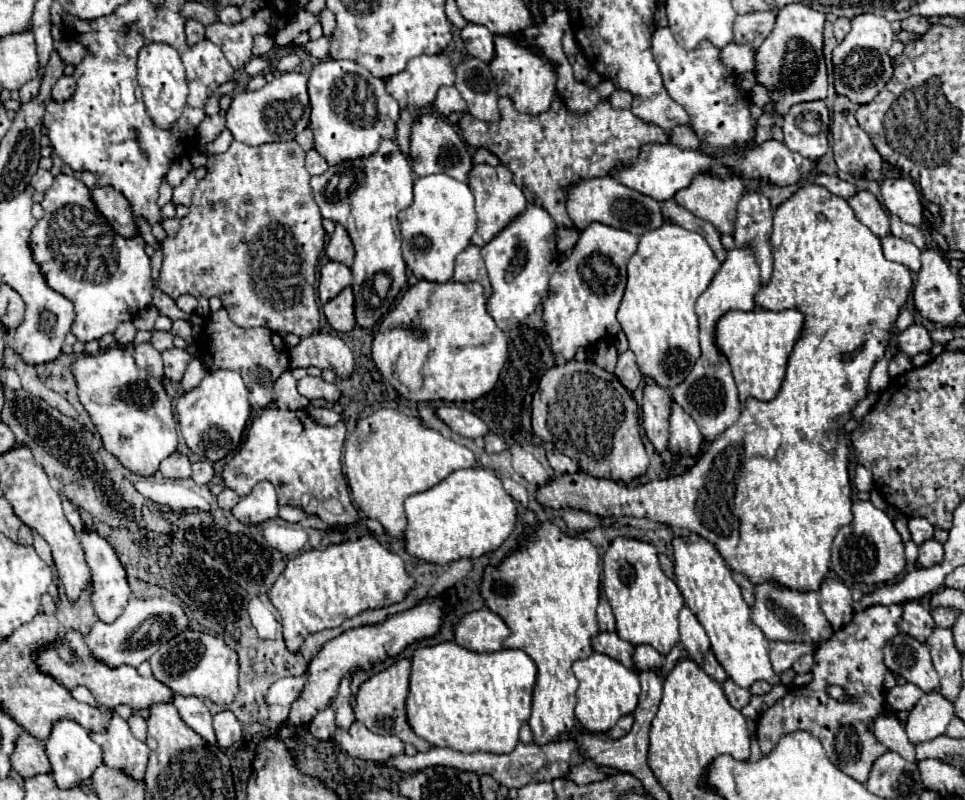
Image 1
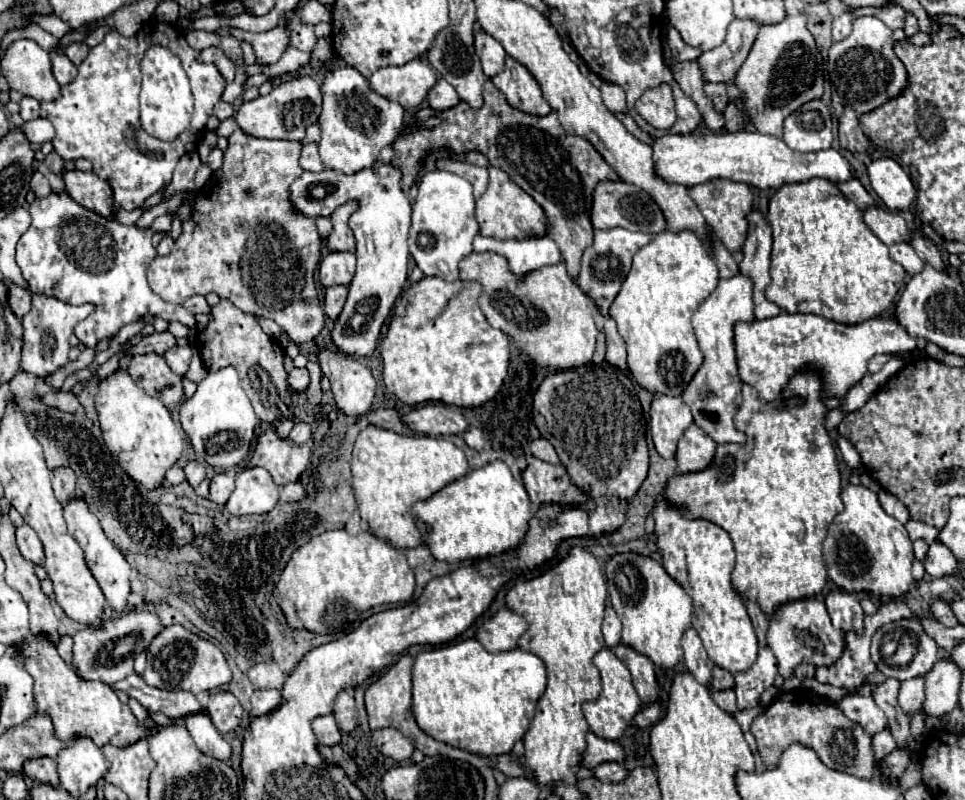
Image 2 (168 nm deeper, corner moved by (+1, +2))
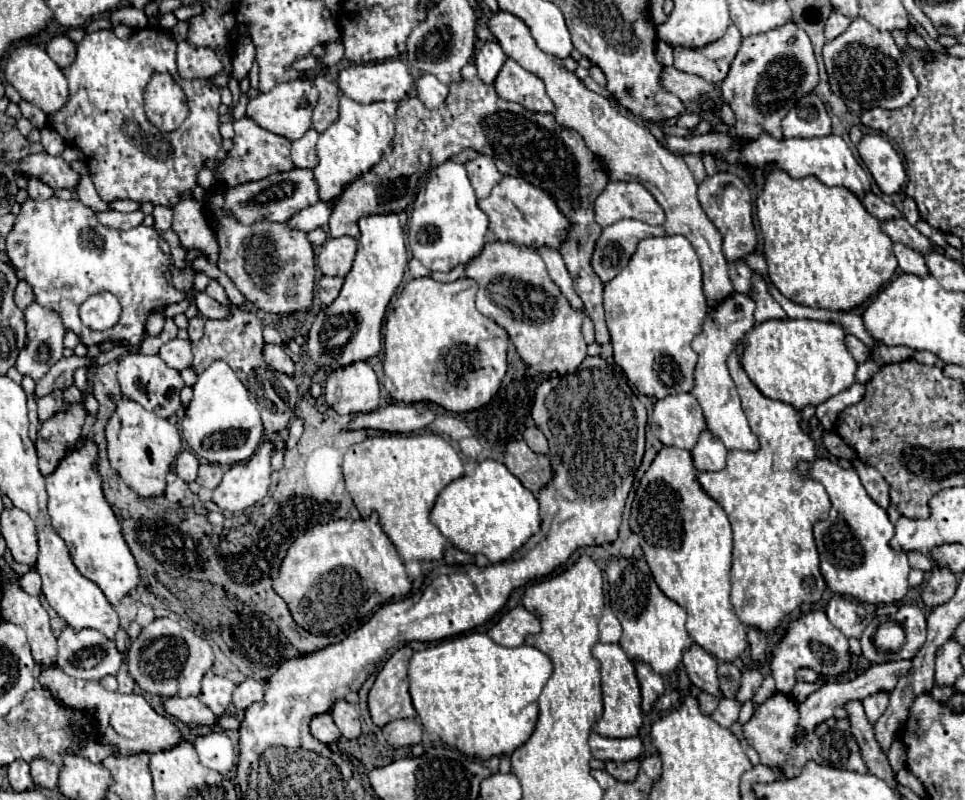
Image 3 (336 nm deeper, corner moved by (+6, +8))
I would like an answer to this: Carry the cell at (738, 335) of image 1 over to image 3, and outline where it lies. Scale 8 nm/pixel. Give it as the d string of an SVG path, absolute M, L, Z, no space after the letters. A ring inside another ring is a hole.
M770 319L756 323L742 337L740 363L764 397L790 403L800 411L806 405L820 405L854 383L850 375L858 365L846 347L846 335L840 325L828 321Z

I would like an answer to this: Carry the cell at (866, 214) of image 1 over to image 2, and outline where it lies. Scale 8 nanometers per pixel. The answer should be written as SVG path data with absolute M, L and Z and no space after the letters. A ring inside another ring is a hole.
M871 207L871 209L863 211L863 217L865 217L865 223L869 225L869 229L885 245L911 241L911 231L909 231L905 219L901 217L901 213L893 213L893 211L881 209L881 207Z

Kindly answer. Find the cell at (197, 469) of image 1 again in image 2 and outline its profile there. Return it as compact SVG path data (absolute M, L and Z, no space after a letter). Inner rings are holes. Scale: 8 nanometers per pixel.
M191 461L191 463L187 463L187 465L183 467L183 471L185 471L187 483L189 483L193 489L205 479L205 467L203 467L201 461Z

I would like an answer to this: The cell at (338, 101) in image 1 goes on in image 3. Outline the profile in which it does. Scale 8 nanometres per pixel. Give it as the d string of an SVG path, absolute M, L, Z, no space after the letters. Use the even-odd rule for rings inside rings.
M338 93L340 109L338 119L318 137L318 167L314 169L314 177L320 187L320 199L332 201L342 193L342 185L352 181L356 175L368 171L382 157L382 149L390 145L394 137L394 113L396 103L376 101L376 103L356 103L348 99L344 93Z

